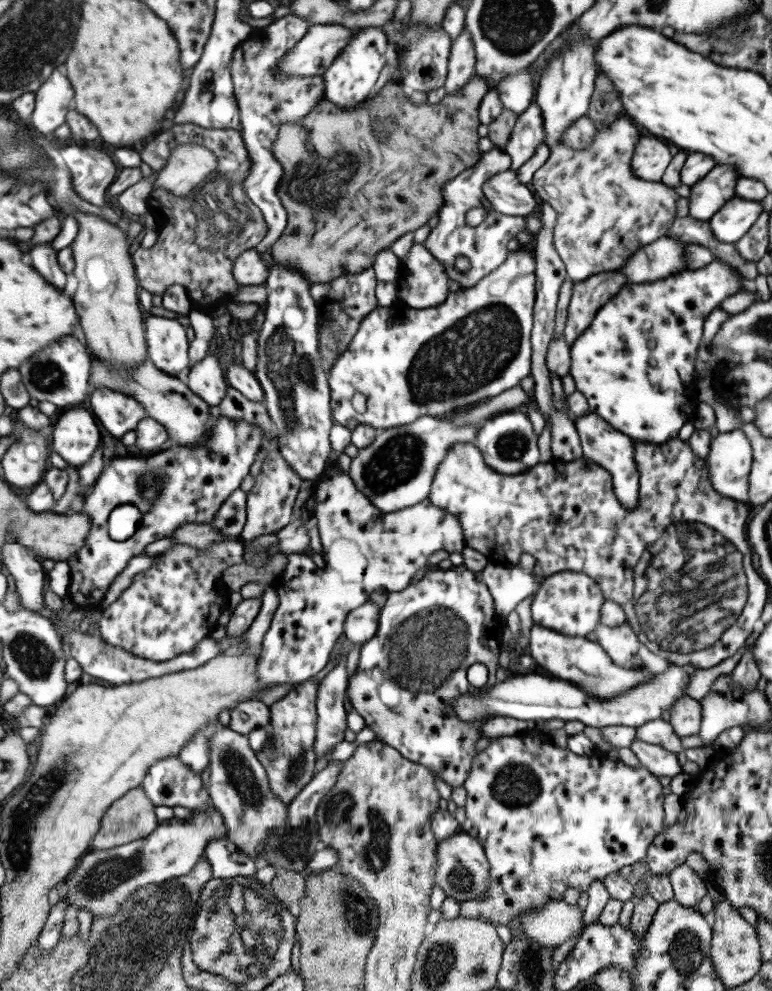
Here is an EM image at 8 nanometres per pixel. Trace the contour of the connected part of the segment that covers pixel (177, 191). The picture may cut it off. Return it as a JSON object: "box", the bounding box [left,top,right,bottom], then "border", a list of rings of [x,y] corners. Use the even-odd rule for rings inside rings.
{"box":[138,144,217,196],"border":[[[182,144],[171,151],[165,167],[155,173],[149,172],[146,164],[141,162],[138,170],[141,178],[153,178],[153,187],[163,188],[171,196],[187,196],[199,182],[215,172],[217,161],[213,153],[198,144]]]}

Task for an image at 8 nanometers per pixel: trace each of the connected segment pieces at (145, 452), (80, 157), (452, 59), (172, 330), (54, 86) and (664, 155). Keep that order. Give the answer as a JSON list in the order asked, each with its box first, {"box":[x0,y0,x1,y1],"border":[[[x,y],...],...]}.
[{"box":[134,417,168,456],"border":[[[143,417],[134,428],[136,456],[149,456],[168,445],[167,429],[154,418]]]},{"box":[60,143,115,209],"border":[[[79,143],[63,147],[60,156],[73,176],[75,194],[97,209],[107,207],[105,193],[115,178],[111,158],[97,149],[79,148]]]},{"box":[444,28,475,94],"border":[[[463,28],[451,42],[444,80],[446,94],[457,92],[474,75],[475,57],[470,34]]]},{"box":[144,312,188,377],"border":[[[163,312],[146,314],[144,342],[152,365],[173,377],[182,377],[188,368],[188,329]]]},{"box":[30,69,71,135],"border":[[[55,69],[54,73],[34,92],[36,107],[30,116],[30,124],[41,135],[55,132],[66,122],[71,104],[71,80]]]},{"box":[631,136,671,181],"border":[[[640,136],[632,150],[631,171],[636,178],[643,181],[661,181],[661,176],[671,160],[667,144],[657,138]]]}]

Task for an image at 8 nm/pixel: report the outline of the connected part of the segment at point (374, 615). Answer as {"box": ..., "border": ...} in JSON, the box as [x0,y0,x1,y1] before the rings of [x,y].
{"box":[343,599,378,645],"border":[[[369,599],[361,606],[349,610],[343,621],[345,639],[362,645],[373,638],[378,623],[378,610]]]}

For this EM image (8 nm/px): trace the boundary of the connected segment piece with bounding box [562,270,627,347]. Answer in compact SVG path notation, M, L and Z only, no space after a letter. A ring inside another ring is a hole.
M621 270L597 273L574 283L562 332L569 347L575 337L589 326L597 309L625 284L626 278Z

